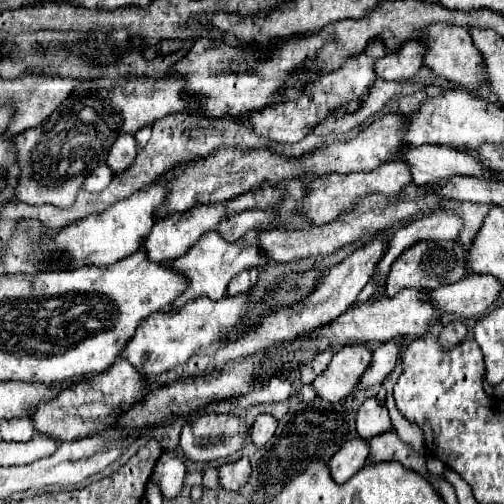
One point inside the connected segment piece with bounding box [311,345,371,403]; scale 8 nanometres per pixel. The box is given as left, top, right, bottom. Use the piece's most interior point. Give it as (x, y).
(348, 365)

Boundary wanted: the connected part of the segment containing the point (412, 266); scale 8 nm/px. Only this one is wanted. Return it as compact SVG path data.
M421 241L409 247L391 267L385 285L387 297L395 297L405 287L423 287L425 291L429 291L441 285L457 283L459 279L465 277L465 255L467 255L465 249L455 241Z

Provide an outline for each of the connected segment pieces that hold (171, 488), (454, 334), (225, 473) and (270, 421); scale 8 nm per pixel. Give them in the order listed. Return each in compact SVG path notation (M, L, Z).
M163 451L159 461L153 467L151 483L157 483L161 489L161 495L169 501L177 499L183 491L185 481L185 465L181 459L177 459L173 453Z
M459 321L457 323L447 323L439 333L439 343L445 351L449 351L453 345L461 343L465 339L465 335L467 335L467 329L465 329L463 323L459 323Z
M241 457L235 463L227 463L219 467L219 477L221 477L221 485L227 491L239 491L251 477L251 463L247 457Z
M259 415L249 431L249 437L255 447L263 447L273 437L275 429L277 429L277 421L271 415Z

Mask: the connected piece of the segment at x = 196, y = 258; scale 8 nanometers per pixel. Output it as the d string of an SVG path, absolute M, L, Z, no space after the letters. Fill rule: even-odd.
M293 213L289 219L275 217L267 227L247 231L245 237L239 237L239 241L225 241L217 231L205 233L205 235L199 239L199 243L195 243L183 257L177 257L177 259L171 263L173 269L185 273L187 279L189 279L187 291L185 291L181 297L177 297L177 301L173 303L173 307L181 307L181 305L185 305L187 301L193 301L193 299L197 299L197 297L201 297L201 295L207 295L209 299L217 301L217 299L225 297L225 289L227 289L229 281L231 281L237 273L241 273L241 271L245 271L245 269L251 269L251 267L255 267L255 269L265 269L267 263L269 263L269 259L267 259L267 255L263 253L263 249L261 249L259 243L257 243L257 233L271 231L271 229L287 229L287 231L291 231L291 229L311 229L311 227L313 227L313 223L309 223L309 217L305 217L303 213Z

